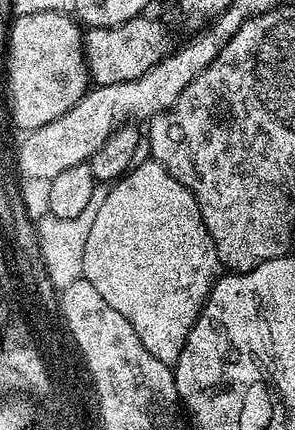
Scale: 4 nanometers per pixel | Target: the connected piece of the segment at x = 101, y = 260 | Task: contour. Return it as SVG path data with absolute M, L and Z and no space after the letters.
M150 159L140 160L110 186L86 240L82 280L93 283L101 299L133 323L133 331L137 331L149 355L174 367L189 339L189 331L197 323L199 312L220 276L221 266L195 196L184 185L177 183L173 175L168 175L167 181L159 181L157 197L159 215L153 215L153 205L157 203L153 203L153 160Z

